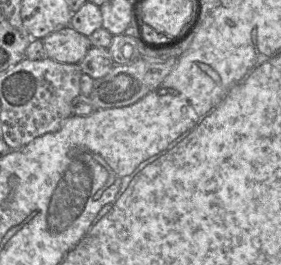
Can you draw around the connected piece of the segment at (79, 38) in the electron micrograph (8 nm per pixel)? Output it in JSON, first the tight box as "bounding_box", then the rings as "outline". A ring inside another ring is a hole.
{"bounding_box":[42,25,91,64],"outline":[[[70,25],[42,38],[46,57],[62,63],[78,64],[91,48],[88,36]]]}

